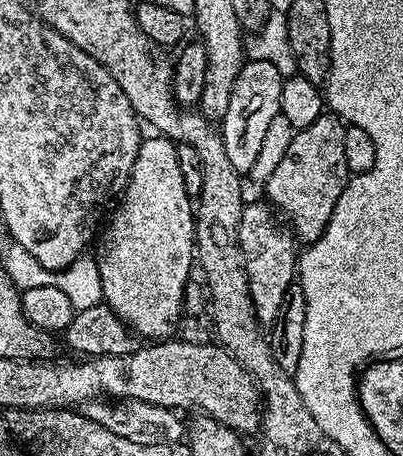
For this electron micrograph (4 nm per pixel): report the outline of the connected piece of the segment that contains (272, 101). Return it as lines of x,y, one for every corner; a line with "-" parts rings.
248,59
241,74
237,74
233,98
229,98
229,110
225,110
221,121
221,135
229,163
232,164
233,170
237,170
240,174
249,174
253,170
253,161
261,150
265,130
269,122
273,122
273,118
279,115
279,99
284,79
277,67
269,61

